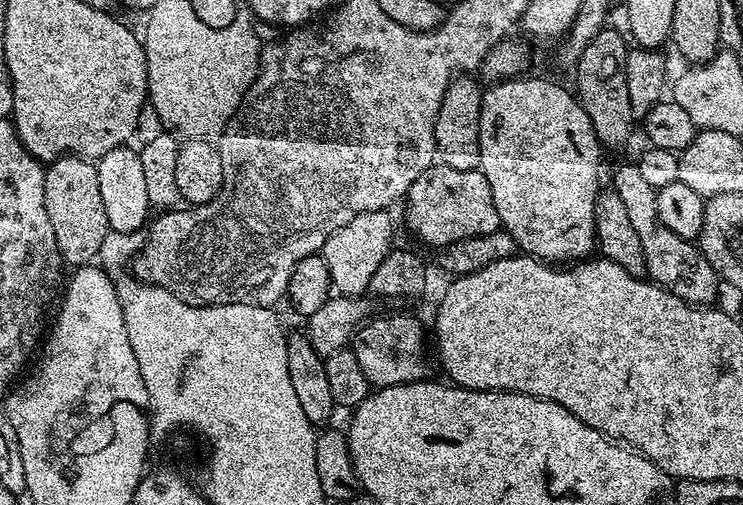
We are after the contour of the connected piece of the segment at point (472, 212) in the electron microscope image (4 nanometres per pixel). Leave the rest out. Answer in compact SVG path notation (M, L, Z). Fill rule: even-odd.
M437 163L427 168L406 197L408 224L412 232L424 244L433 244L439 250L460 239L484 236L500 228L498 210L494 210L494 194L490 194L490 182L486 182L479 170L454 170Z

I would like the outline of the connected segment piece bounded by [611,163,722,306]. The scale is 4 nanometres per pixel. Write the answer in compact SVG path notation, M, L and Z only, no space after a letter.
M635 163L620 164L612 176L611 187L622 198L622 206L626 206L626 218L638 230L638 239L642 241L644 270L647 279L659 288L665 288L670 294L682 298L682 302L697 306L708 306L713 303L716 291L722 288L710 262L701 254L699 247L691 240L683 240L670 226L662 226L658 219L658 202L656 189L652 188L642 170Z

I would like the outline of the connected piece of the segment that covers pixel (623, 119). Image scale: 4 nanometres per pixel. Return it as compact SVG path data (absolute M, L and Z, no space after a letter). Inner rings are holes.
M612 26L601 28L600 33L590 42L590 46L586 46L586 50L582 50L574 69L574 75L576 75L575 95L594 126L597 141L605 149L607 149L606 147L620 148L627 142L628 135L632 132L632 119L634 119L624 73L625 37L621 36L612 29Z

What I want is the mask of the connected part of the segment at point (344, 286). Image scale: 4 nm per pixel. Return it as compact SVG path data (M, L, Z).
M387 211L367 212L354 218L354 222L346 222L342 230L325 242L323 251L326 253L328 269L333 281L338 285L339 295L363 297L368 292L370 278L374 278L374 270L382 258L393 247L392 220Z

